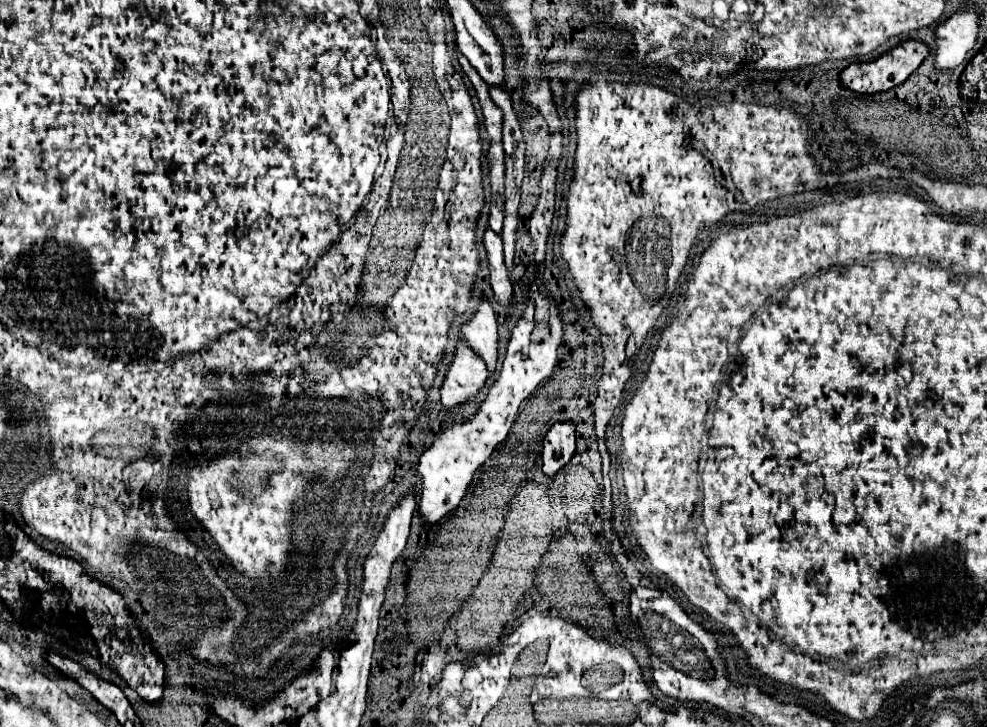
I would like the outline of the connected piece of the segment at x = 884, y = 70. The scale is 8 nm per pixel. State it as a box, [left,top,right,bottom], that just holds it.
[841,39,929,93]

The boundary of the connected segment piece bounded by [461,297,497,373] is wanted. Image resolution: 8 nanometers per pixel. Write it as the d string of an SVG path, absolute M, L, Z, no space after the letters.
M479 297L477 311L463 323L461 331L473 351L487 363L489 373L493 373L497 363L497 319L487 297Z

